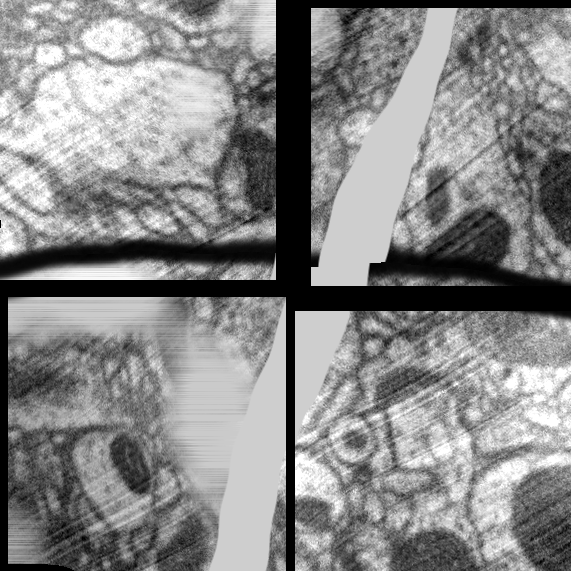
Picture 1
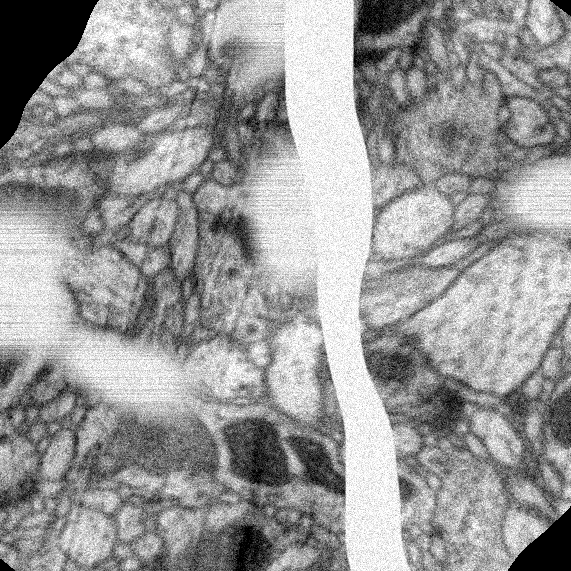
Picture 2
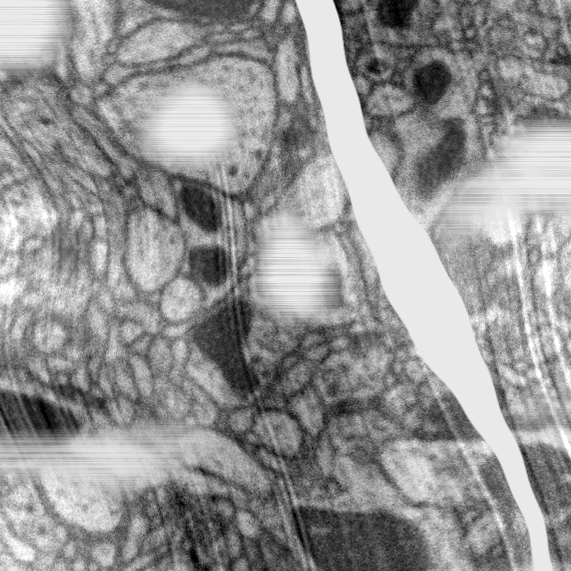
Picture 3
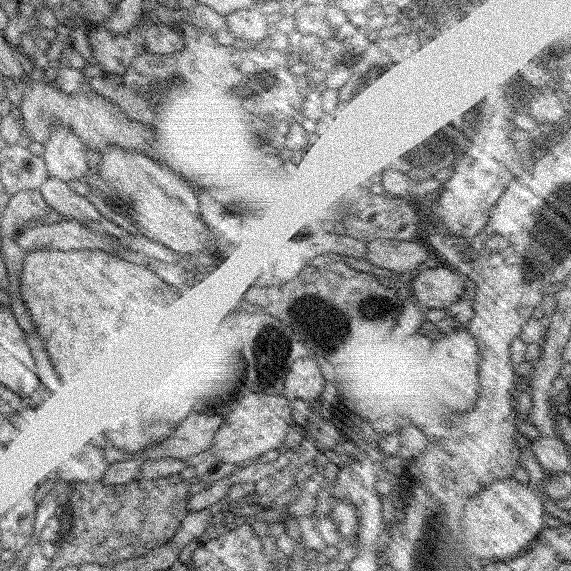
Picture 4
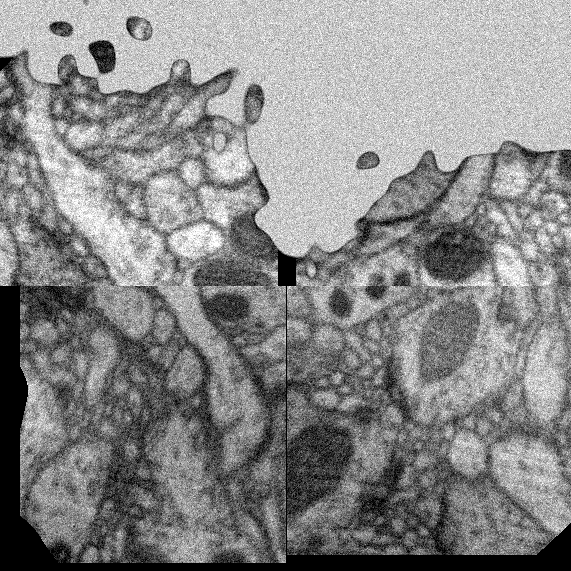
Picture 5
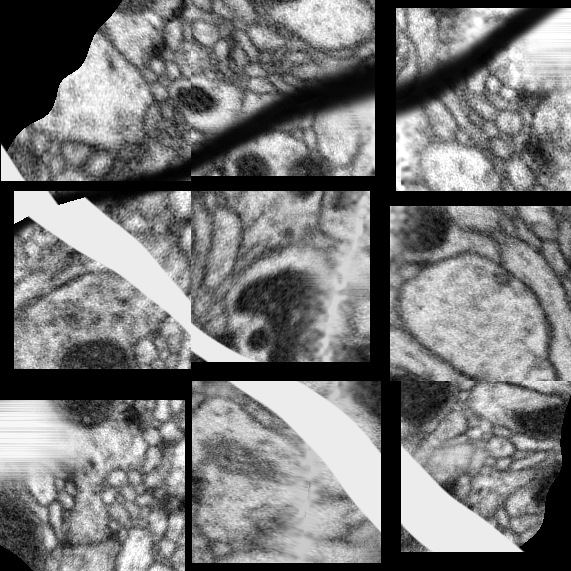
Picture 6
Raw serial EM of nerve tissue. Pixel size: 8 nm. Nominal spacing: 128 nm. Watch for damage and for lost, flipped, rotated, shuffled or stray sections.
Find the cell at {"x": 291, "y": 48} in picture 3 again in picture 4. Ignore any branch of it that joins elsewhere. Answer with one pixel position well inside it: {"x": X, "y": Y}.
{"x": 70, "y": 236}

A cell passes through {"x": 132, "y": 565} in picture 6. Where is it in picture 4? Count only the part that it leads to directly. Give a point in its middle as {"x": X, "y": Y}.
{"x": 246, "y": 25}

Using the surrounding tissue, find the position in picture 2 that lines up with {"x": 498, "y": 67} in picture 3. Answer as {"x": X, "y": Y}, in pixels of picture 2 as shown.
{"x": 323, "y": 545}

